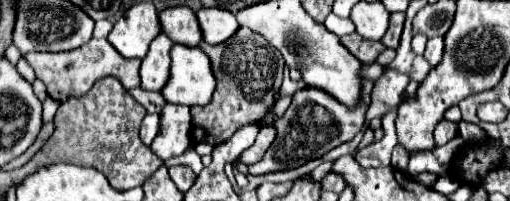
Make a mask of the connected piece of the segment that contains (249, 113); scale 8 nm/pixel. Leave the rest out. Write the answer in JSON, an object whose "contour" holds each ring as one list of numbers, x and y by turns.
{"contour":[[241,26,223,44,199,44,209,56,211,68,217,80,213,98,205,106,191,106,191,138,195,144,207,142,211,146,231,138,243,124,259,122,267,108,273,104,273,94,281,86,285,60,277,48,273,48,261,34]]}

